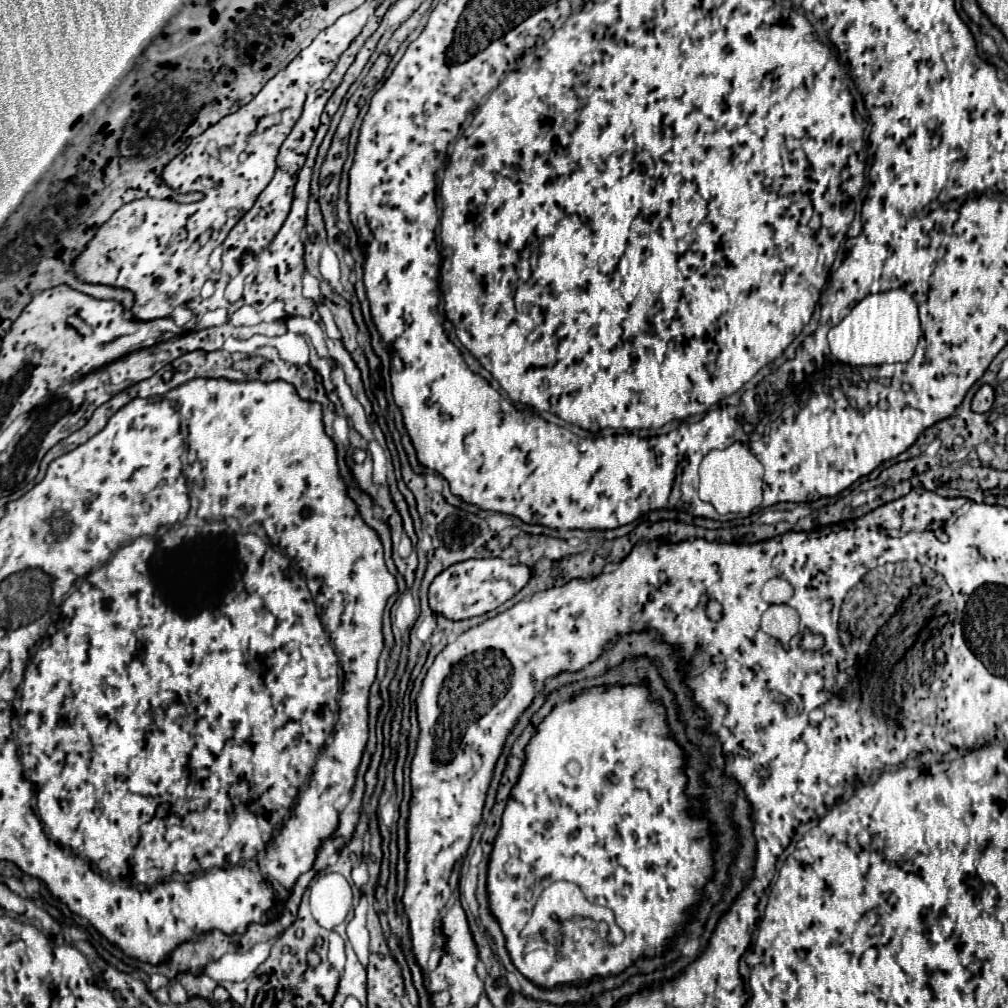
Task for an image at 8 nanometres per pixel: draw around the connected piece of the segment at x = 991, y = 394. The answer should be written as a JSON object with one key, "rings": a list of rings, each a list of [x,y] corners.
{"rings":[[[983,385],[983,387],[975,393],[971,409],[973,409],[975,413],[987,413],[987,411],[993,407],[993,401],[995,401],[995,391],[993,391],[993,387],[991,387],[991,385]]]}

